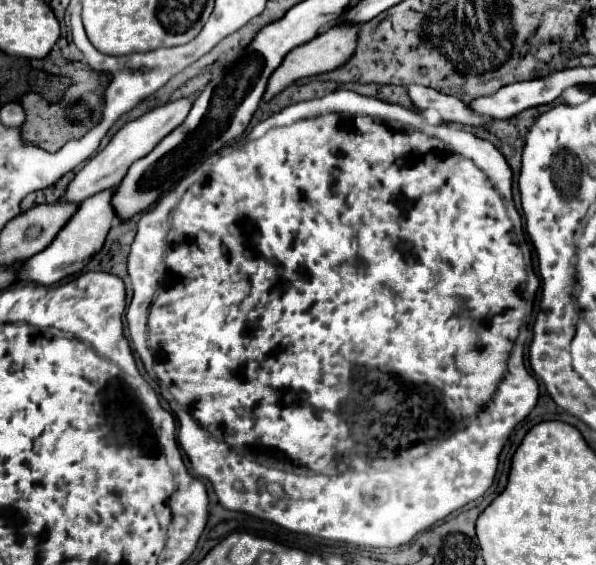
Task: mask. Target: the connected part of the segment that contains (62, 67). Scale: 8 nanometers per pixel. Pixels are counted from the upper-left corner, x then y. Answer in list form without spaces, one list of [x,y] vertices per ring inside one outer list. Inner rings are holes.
[[[50,52],[42,60],[30,60],[34,68],[40,68],[44,72],[56,74],[56,76],[68,76],[72,80],[72,86],[66,90],[64,98],[60,102],[46,102],[38,94],[26,94],[20,104],[26,112],[26,120],[22,124],[22,142],[34,144],[46,152],[56,152],[64,142],[82,138],[90,128],[94,128],[102,120],[102,106],[104,106],[104,90],[110,84],[110,74],[96,72],[88,64],[82,62],[70,62],[62,56]]]

